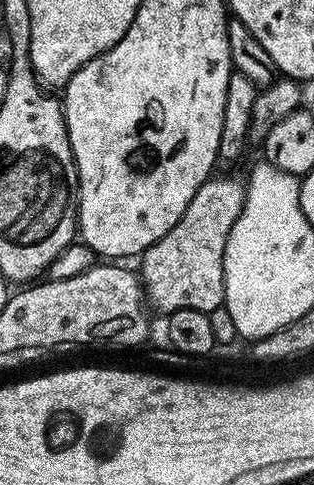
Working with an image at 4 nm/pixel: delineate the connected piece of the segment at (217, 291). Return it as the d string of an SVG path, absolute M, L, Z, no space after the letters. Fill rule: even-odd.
M217 177L208 178L199 192L191 196L187 212L179 216L179 224L140 255L141 285L145 287L148 305L154 311L157 309L161 316L177 310L198 310L209 315L225 304L223 256L227 236L231 236L231 228L235 220L239 220L245 203L245 182L237 178Z

